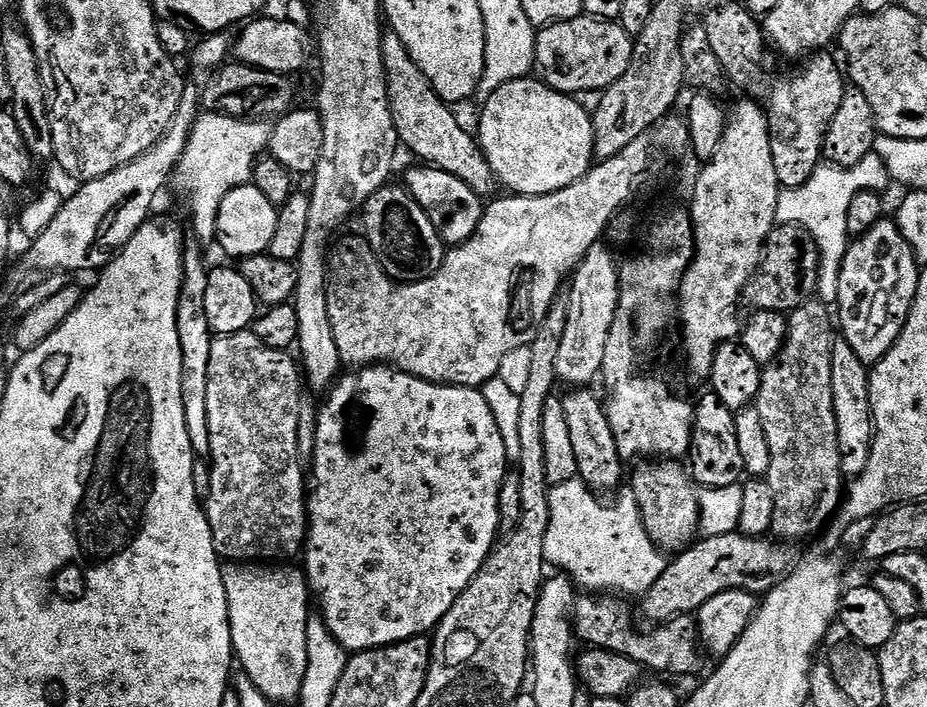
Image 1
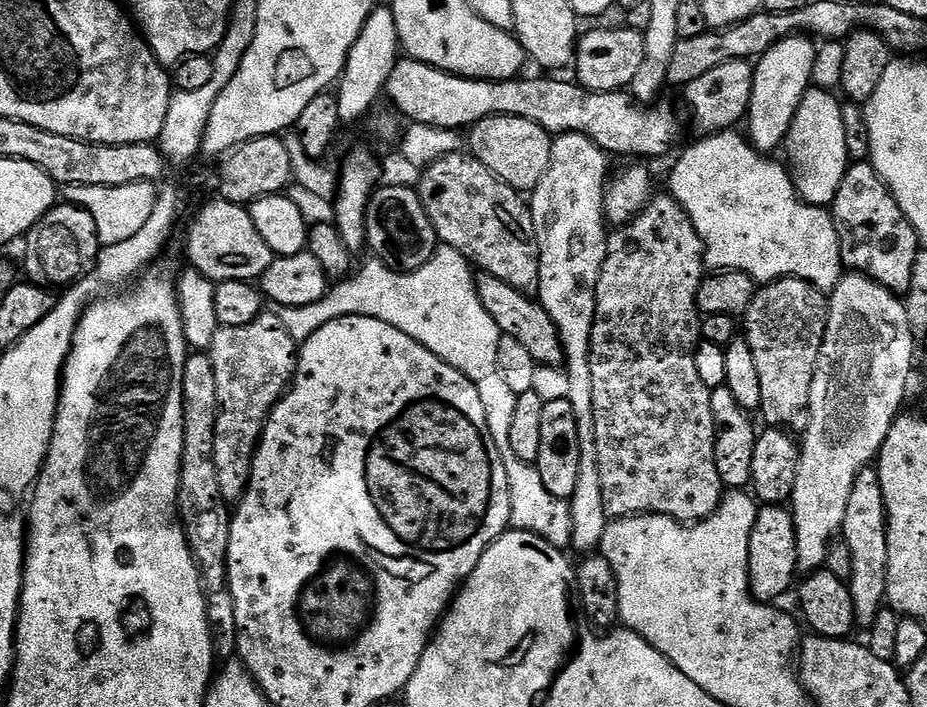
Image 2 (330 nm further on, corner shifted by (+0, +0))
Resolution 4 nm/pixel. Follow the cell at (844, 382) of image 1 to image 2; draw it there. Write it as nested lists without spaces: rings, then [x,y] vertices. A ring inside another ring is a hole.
[[[864,467],[858,478],[854,478],[854,490],[850,494],[850,503],[846,505],[842,539],[846,542],[846,546],[850,546],[850,558],[854,562],[852,576],[846,583],[850,590],[850,598],[854,600],[856,628],[862,630],[870,627],[879,618],[880,611],[885,611],[888,595],[888,515],[882,494],[882,482],[878,478],[875,467]]]

